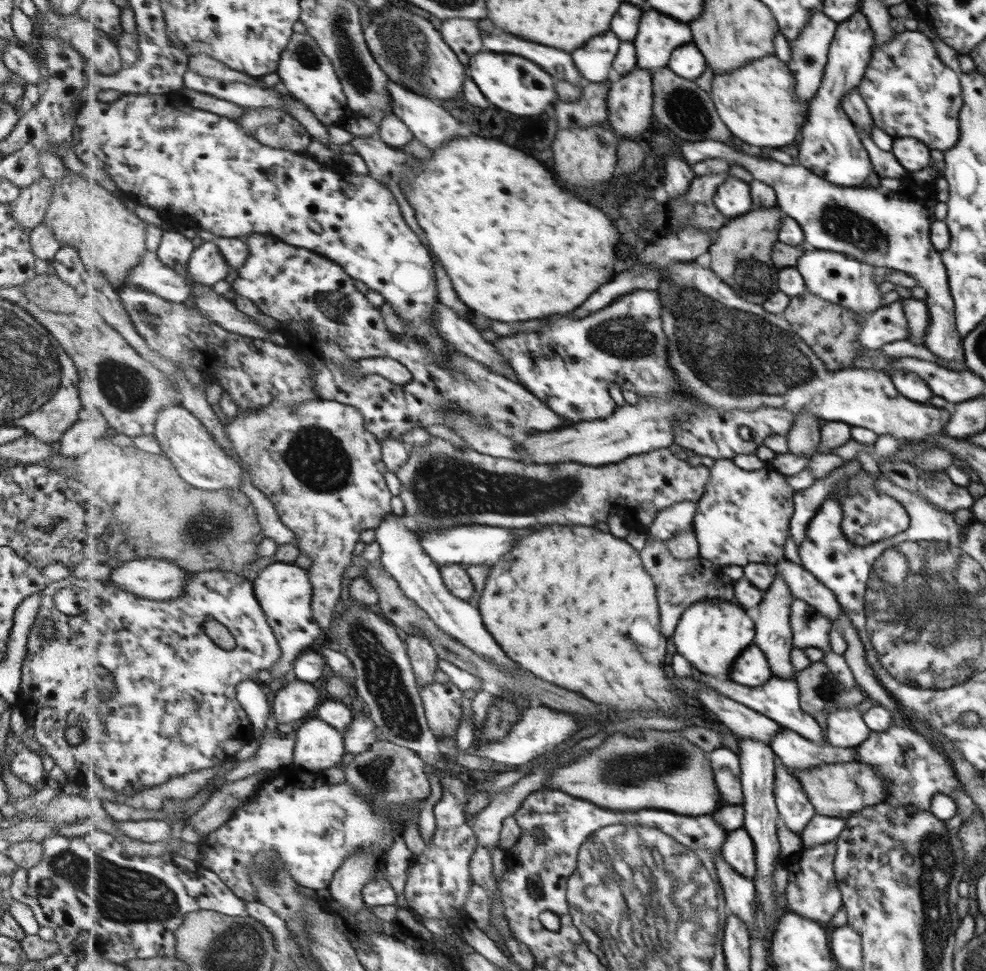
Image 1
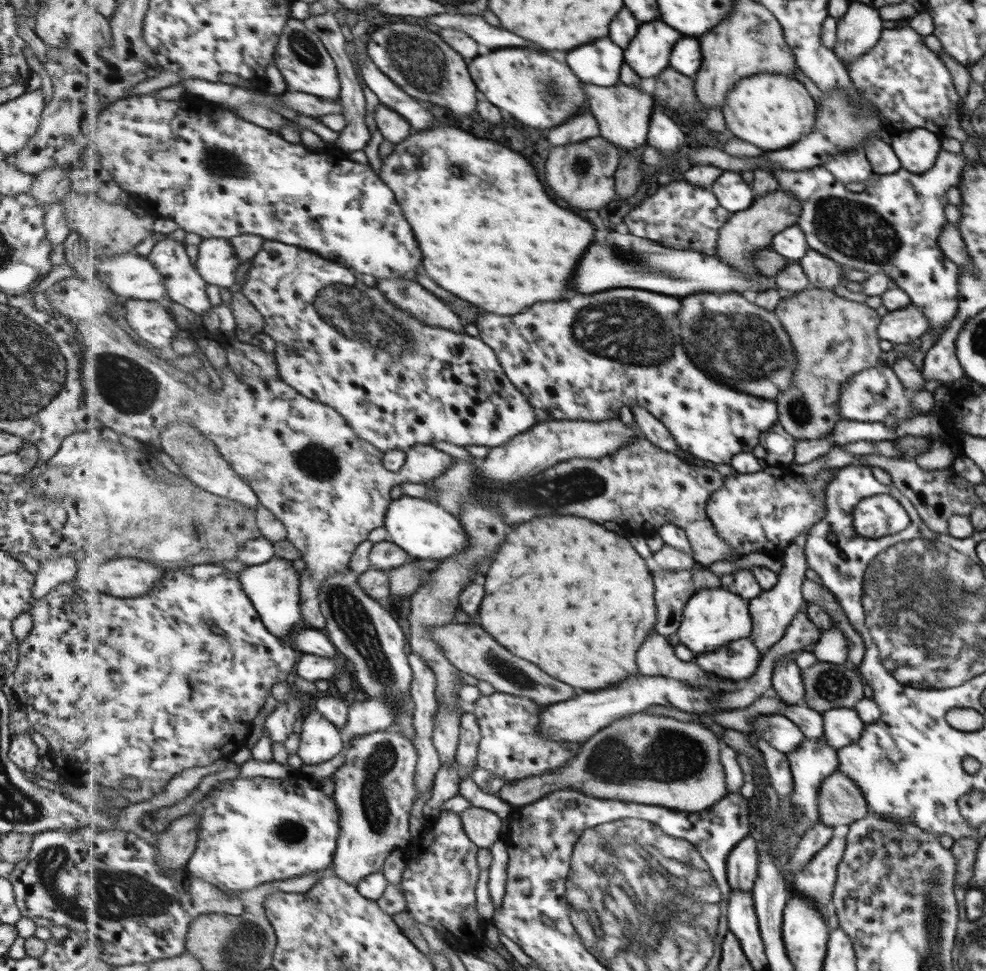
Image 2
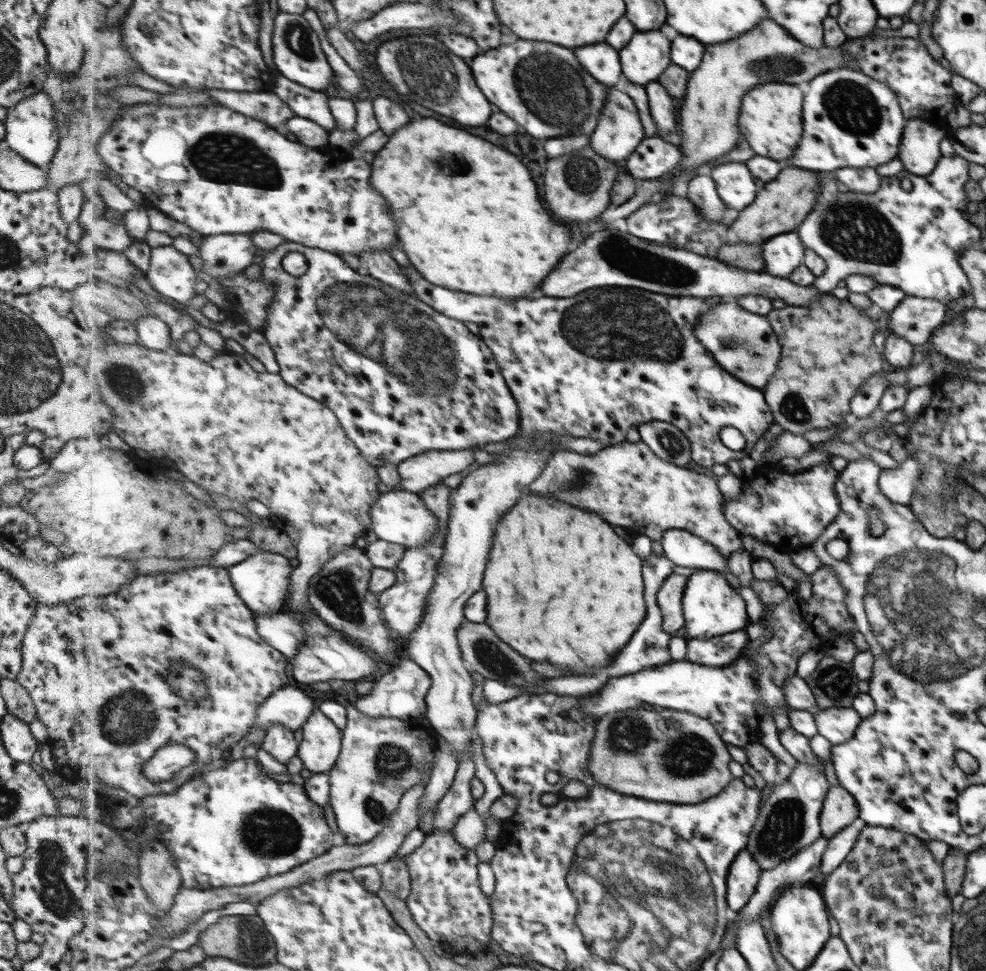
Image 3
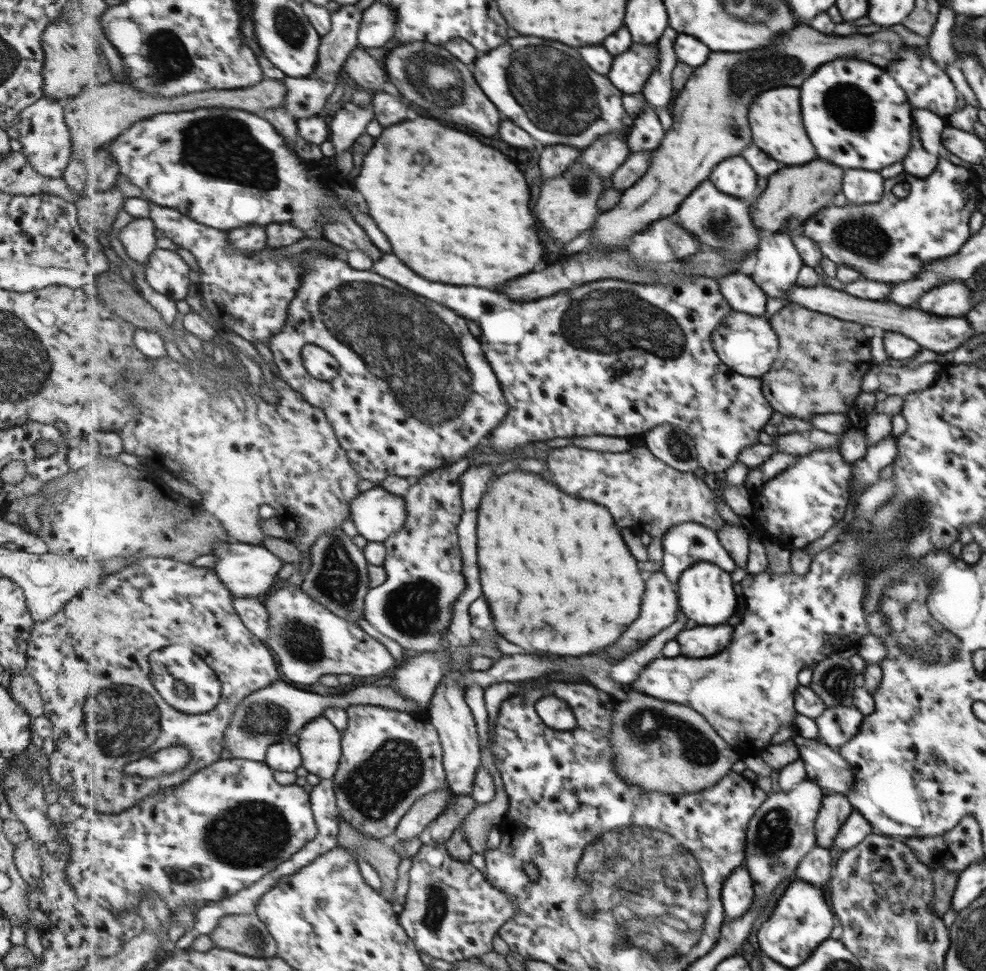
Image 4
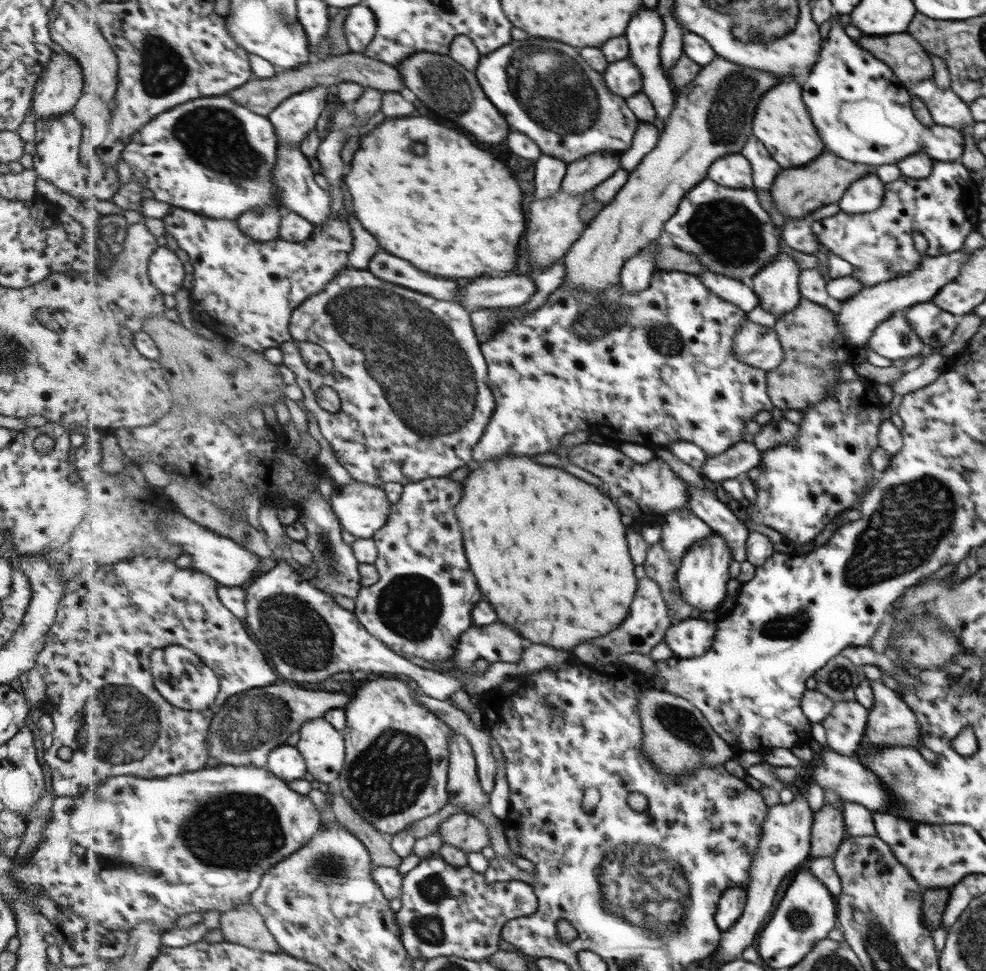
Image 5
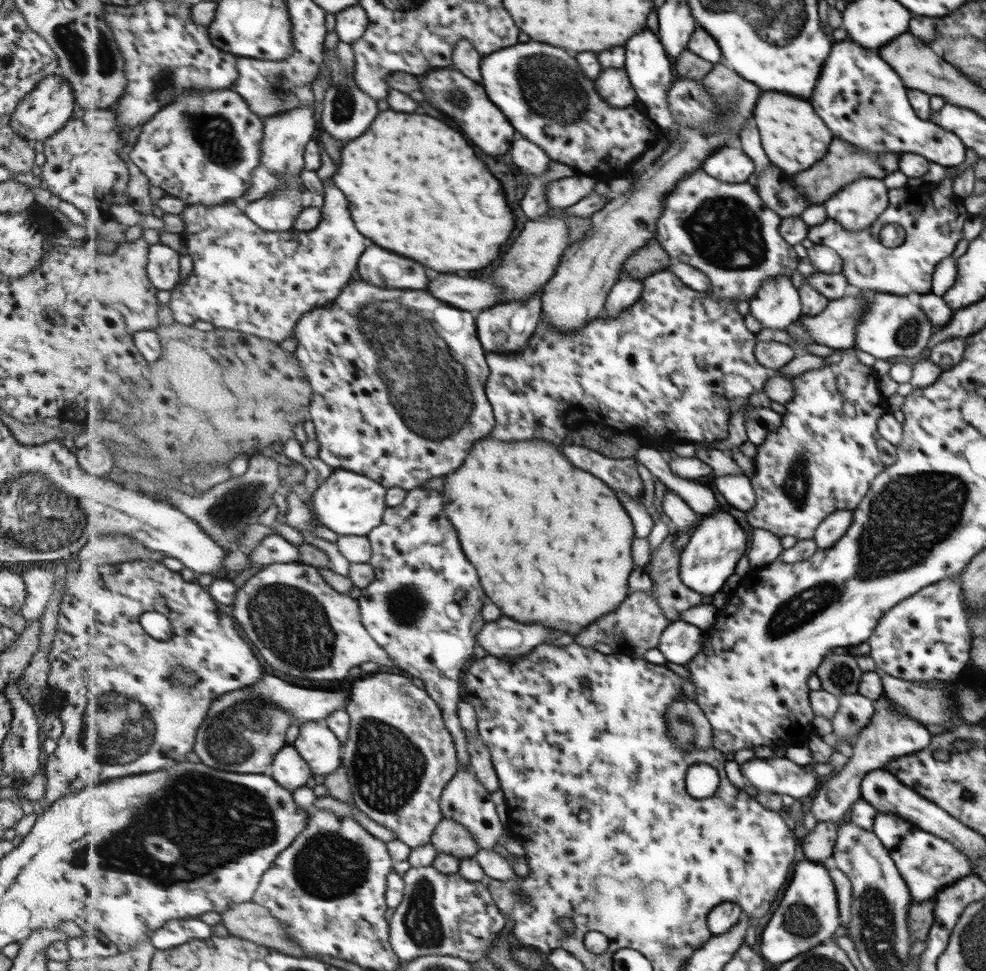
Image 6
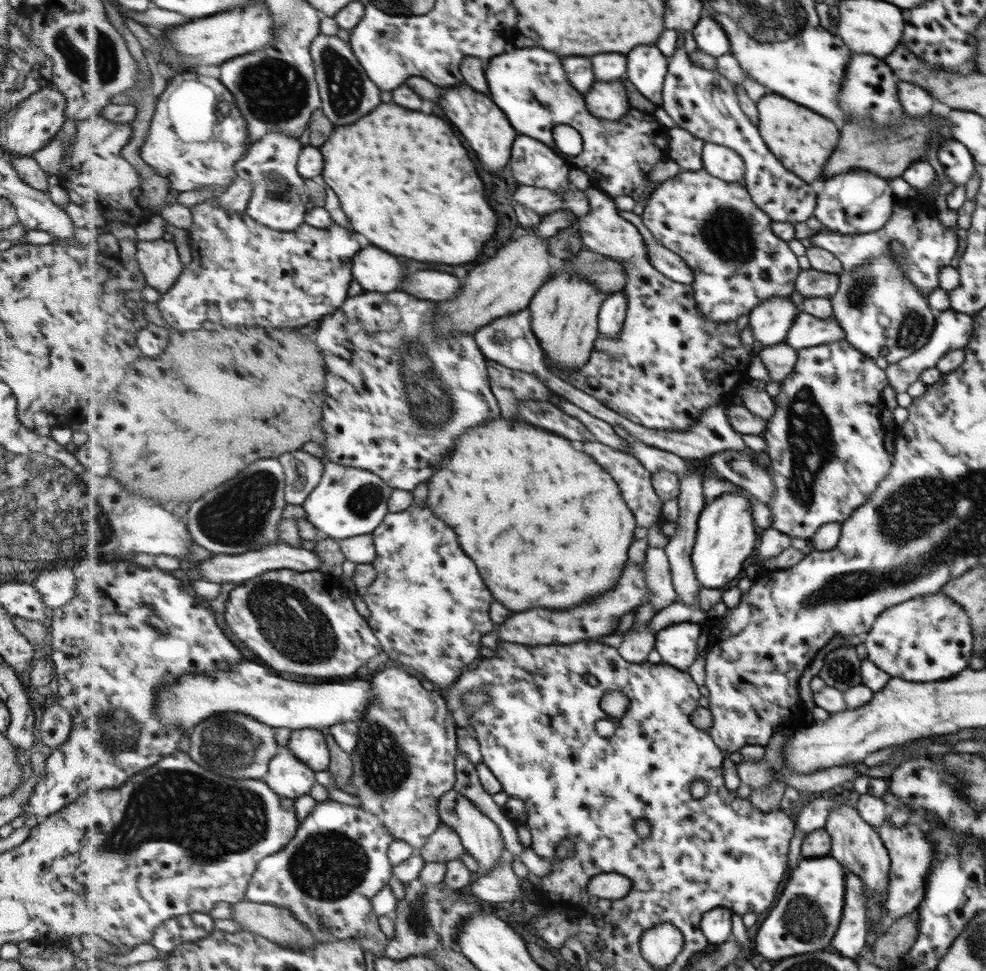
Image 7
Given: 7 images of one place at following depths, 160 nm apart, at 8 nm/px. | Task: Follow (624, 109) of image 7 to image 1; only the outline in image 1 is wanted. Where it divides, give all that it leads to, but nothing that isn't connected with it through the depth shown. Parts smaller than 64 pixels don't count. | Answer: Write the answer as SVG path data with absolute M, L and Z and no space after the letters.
M649 10L642 16L638 36L634 39L638 66L650 71L667 67L674 50L690 42L694 42L694 34L689 23Z

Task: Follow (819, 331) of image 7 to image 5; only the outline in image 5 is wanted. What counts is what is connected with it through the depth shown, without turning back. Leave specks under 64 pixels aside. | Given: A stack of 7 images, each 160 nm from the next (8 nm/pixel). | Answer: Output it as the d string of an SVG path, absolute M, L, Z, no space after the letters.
M913 232L913 246L921 256L918 267L913 272L907 273L905 277L897 277L878 285L864 286L855 296L837 302L838 310L833 312L835 322L843 330L843 334L846 334L847 342L851 342L856 347L865 346L877 326L887 321L895 312L903 312L919 302L929 301L943 285L949 285L958 276L959 269L968 260L970 251L970 249L965 249L964 251L945 254L945 256L926 256L927 241L917 232Z

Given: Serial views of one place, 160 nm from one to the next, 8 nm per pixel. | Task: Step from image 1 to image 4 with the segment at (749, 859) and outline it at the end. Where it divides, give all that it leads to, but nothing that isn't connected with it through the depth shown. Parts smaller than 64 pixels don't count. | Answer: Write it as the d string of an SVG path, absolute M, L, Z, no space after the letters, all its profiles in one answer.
M743 865L735 870L722 888L722 903L726 910L725 924L726 921L734 921L742 917L751 908L753 894L753 879L750 870Z

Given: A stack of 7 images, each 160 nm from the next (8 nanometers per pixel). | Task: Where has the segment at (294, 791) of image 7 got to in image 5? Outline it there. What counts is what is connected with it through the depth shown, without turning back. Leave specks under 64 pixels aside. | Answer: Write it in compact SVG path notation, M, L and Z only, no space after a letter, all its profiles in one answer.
M287 744L274 748L270 752L265 767L288 783L302 779L308 771L303 753L298 747Z

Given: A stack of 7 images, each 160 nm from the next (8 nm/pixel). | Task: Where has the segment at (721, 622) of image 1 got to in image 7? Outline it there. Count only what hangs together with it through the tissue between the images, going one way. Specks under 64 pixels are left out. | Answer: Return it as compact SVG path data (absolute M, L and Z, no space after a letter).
M728 492L707 503L698 520L692 561L700 585L705 589L725 589L749 562L755 546L755 526L750 498L740 492Z

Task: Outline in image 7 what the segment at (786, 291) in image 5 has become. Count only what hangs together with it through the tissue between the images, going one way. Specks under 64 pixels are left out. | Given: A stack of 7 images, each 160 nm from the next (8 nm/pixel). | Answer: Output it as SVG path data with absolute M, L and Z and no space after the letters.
M771 297L761 302L750 314L750 331L761 347L783 342L799 310L789 297Z

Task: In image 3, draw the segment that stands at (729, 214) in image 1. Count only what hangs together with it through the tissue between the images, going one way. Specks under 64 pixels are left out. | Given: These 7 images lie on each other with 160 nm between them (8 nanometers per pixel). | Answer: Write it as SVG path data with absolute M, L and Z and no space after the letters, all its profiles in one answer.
M723 164L711 172L717 182L718 194L731 212L746 210L755 198L755 182L745 164Z

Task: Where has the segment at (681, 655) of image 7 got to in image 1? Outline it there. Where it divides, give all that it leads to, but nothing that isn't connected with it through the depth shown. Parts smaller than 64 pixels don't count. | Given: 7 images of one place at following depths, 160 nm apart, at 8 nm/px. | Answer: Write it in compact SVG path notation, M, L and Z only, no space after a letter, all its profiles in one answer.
M752 643L739 656L730 679L744 686L757 687L769 680L770 666L760 647Z

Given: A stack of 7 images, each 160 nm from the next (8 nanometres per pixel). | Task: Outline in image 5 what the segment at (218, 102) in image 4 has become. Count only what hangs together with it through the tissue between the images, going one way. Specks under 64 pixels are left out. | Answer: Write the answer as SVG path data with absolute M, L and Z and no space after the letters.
M349 51L342 55L333 55L325 60L311 60L307 65L303 65L295 70L279 71L275 76L267 80L251 79L245 85L235 89L235 94L229 94L235 102L241 106L249 107L257 114L268 116L284 100L291 95L299 94L308 88L314 86L332 86L336 87L338 83L356 82L367 88L375 88L386 92L401 92L405 88L405 82L401 78L401 72L392 64L368 57L363 53Z

